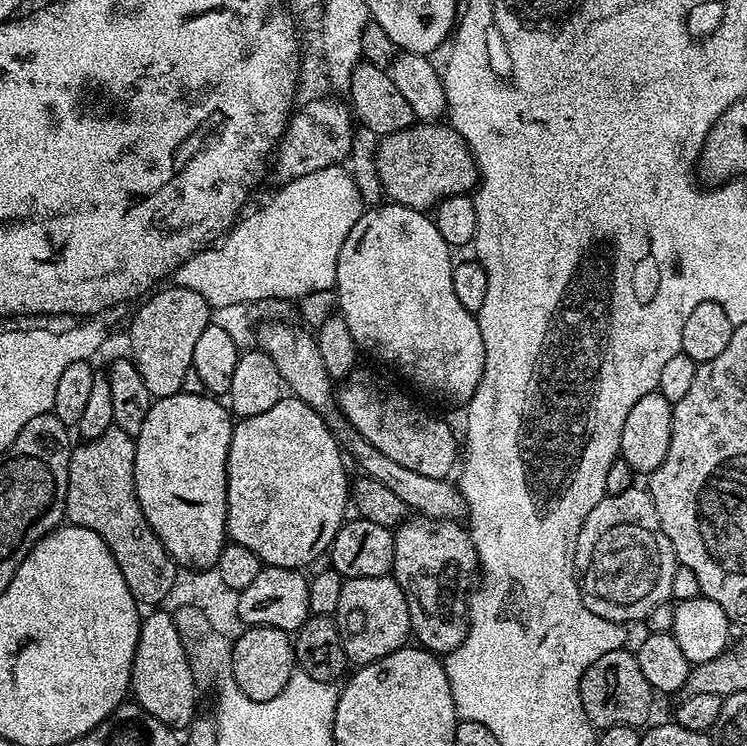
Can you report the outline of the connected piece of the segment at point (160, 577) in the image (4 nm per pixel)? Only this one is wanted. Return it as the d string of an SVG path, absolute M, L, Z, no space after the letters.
M115 426L106 434L98 434L98 438L77 443L68 463L64 514L67 523L94 530L106 542L137 605L160 606L167 601L170 586L174 586L178 565L142 514L134 478L135 461L135 439Z

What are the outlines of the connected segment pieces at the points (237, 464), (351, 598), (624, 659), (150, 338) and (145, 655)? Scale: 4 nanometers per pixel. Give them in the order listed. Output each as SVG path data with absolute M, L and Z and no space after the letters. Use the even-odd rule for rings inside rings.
M288 394L283 400L274 402L270 410L262 414L245 416L237 419L232 426L232 437L230 438L230 454L226 458L226 526L228 527L227 539L238 546L246 546L246 550L254 550L258 554L261 565L270 568L295 568L297 570L307 569L307 564L312 564L320 555L327 553L332 546L332 540L336 537L340 525L345 523L344 511L350 508L350 475L344 469L345 453L337 442L336 436L322 422L322 418L306 402L302 402L296 396Z
M391 575L345 579L334 619L348 659L356 666L386 658L386 654L405 647L410 640L410 610L398 582Z
M619 648L610 654L602 654L602 658L598 658L598 662L594 662L586 670L580 683L580 693L582 706L590 718L592 727L597 730L610 726L630 726L639 729L640 724L649 723L647 720L652 712L654 693L631 651Z
M175 286L163 288L153 291L132 316L130 359L138 374L142 374L146 390L150 390L154 398L173 396L181 391L182 378L186 378L186 370L192 368L194 345L198 343L202 330L212 323L213 312L206 298L202 298L202 294L194 294L194 290Z
M168 610L149 612L152 613L149 616L147 613L140 622L138 646L134 650L132 663L130 692L135 703L140 704L142 710L154 714L158 722L173 730L184 730L198 715L198 685L192 673L192 663L188 661L188 655L182 646L182 638L178 638L175 615Z

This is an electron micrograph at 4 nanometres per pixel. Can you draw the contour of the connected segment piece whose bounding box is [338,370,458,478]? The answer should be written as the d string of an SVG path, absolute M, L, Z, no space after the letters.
M353 370L339 385L338 403L340 413L348 419L386 458L394 458L398 466L406 466L406 470L418 470L418 474L438 476L449 475L458 460L458 436L444 420L431 416L424 408L419 408L400 388L395 388L384 376L376 372L360 372Z

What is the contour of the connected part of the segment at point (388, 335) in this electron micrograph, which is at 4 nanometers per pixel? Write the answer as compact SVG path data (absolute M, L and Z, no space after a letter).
M384 202L381 208L361 211L358 222L346 234L336 259L335 299L357 349L373 352L400 376L432 396L445 396L460 406L467 405L482 382L486 346L482 346L480 321L454 294L453 249L438 234L435 219L427 211Z

